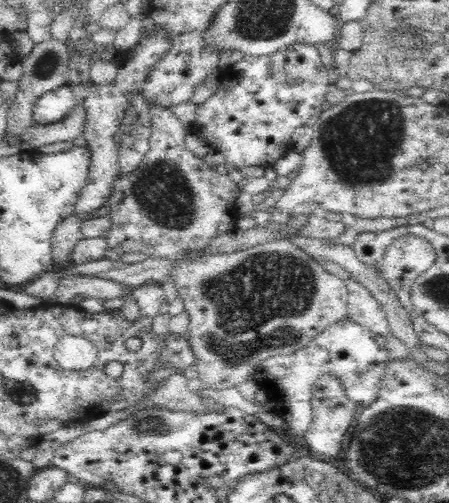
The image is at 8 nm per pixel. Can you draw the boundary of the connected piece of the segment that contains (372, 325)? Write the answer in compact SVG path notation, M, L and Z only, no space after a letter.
M348 275L344 281L349 292L348 318L377 335L385 336L390 333L385 312L373 294L363 284Z

